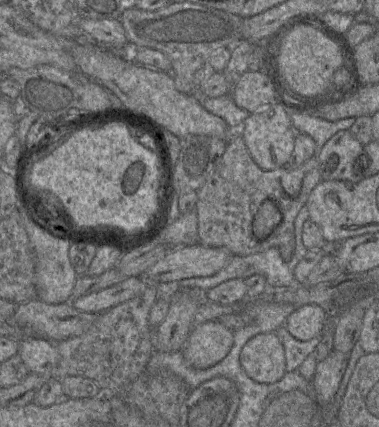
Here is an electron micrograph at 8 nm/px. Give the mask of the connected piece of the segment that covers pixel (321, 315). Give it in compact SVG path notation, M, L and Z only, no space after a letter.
M316 304L303 305L294 310L286 319L289 333L300 341L309 341L321 335L328 324L326 312Z

